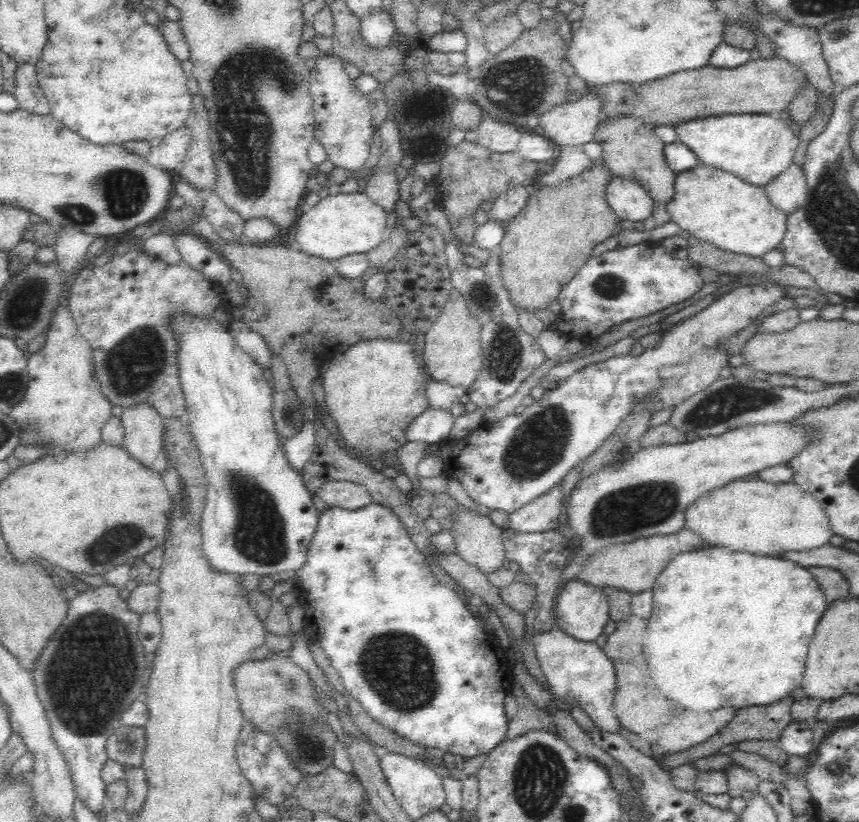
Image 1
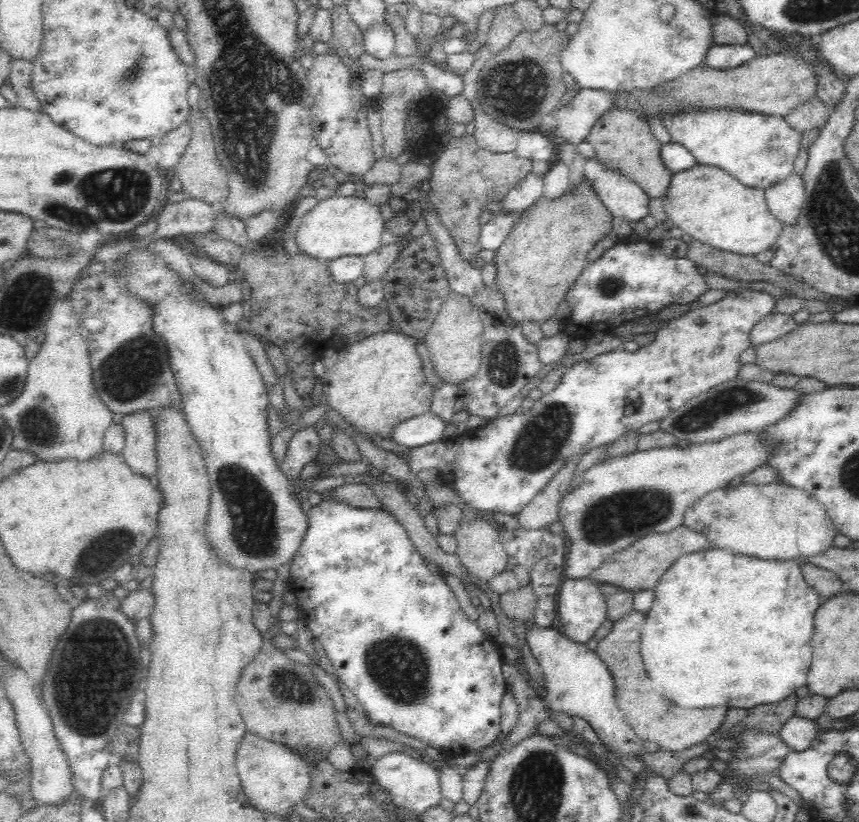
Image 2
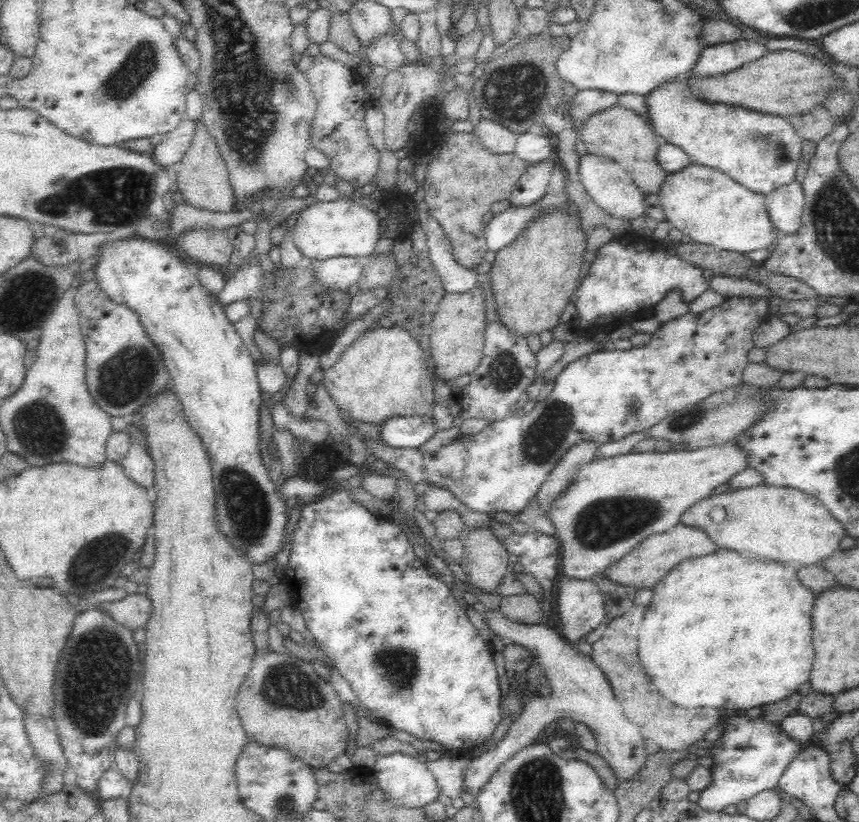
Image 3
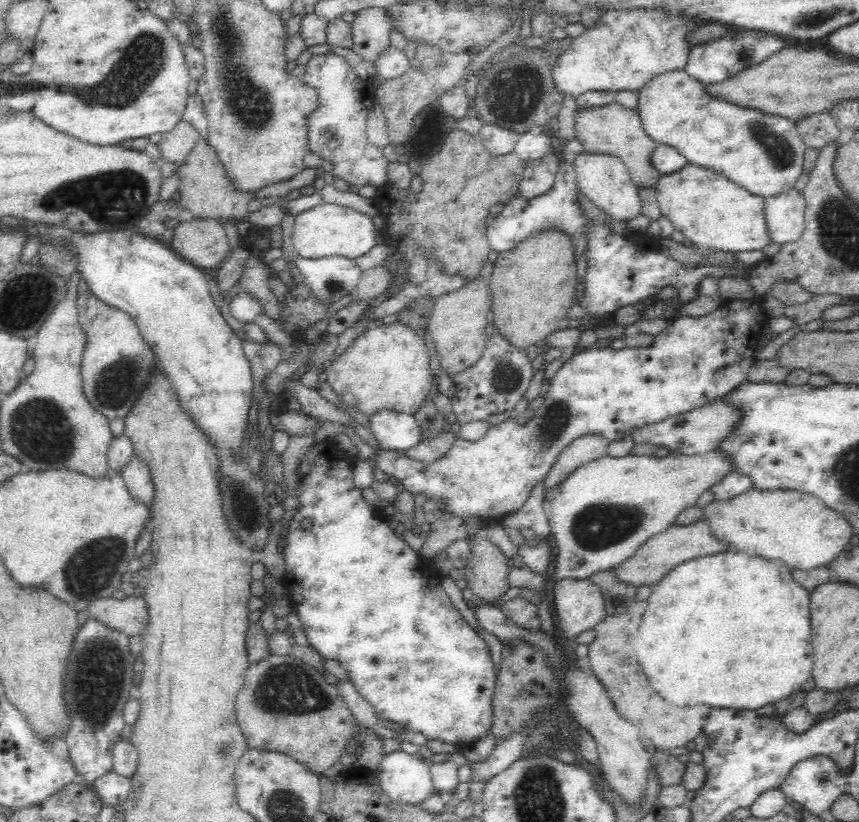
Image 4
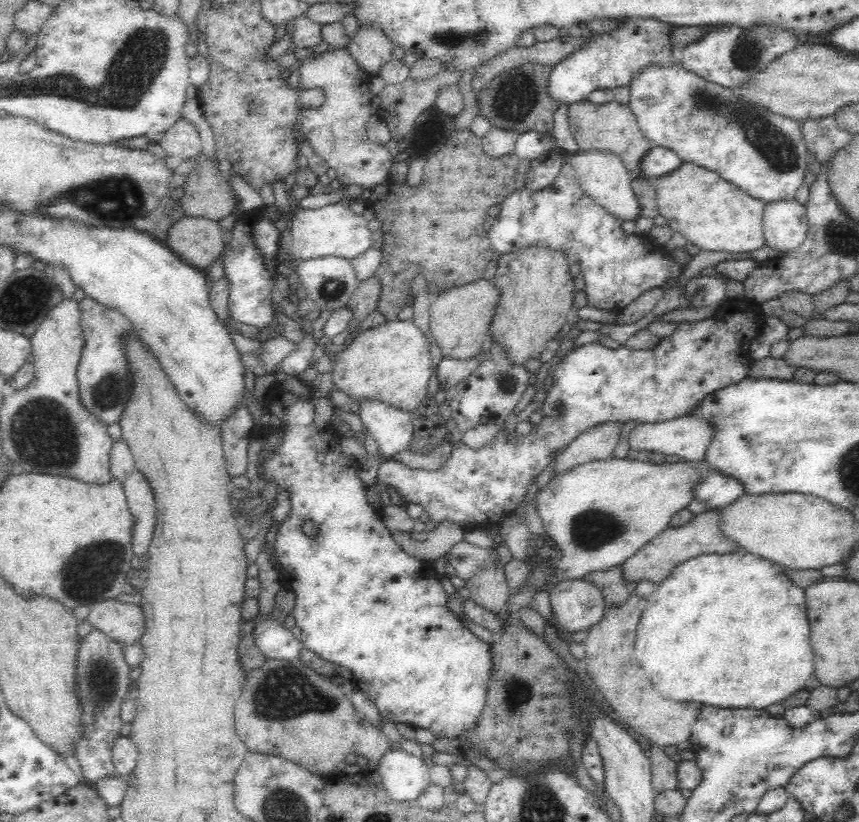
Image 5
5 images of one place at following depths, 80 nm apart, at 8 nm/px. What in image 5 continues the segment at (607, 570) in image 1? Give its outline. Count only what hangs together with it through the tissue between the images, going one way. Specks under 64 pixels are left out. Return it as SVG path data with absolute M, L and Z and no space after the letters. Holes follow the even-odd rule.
M721 507L706 509L694 515L692 520L680 527L666 527L658 536L649 540L638 552L635 552L621 564L624 578L637 583L644 579L651 580L657 585L673 571L677 564L689 558L710 553L728 554L738 552L740 550L738 543L728 538L721 531L722 511Z

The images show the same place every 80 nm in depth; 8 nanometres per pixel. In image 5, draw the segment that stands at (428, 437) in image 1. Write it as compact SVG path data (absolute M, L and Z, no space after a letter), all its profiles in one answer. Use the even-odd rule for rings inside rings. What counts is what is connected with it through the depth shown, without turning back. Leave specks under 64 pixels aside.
M358 398L358 417L378 442L381 458L407 450L412 440L411 413L375 398Z

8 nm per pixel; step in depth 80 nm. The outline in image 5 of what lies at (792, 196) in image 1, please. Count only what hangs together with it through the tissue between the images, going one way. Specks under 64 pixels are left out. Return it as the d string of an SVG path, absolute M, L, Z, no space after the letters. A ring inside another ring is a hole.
M768 202L763 214L762 232L766 247L783 254L798 250L808 236L807 211L800 202Z

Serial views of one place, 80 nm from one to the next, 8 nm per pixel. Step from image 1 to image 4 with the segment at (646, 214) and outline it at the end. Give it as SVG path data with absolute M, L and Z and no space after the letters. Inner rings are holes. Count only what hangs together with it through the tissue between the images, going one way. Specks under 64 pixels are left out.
M580 153L572 161L578 189L598 209L616 221L631 221L641 214L639 188L631 180L625 164L617 156L600 153Z

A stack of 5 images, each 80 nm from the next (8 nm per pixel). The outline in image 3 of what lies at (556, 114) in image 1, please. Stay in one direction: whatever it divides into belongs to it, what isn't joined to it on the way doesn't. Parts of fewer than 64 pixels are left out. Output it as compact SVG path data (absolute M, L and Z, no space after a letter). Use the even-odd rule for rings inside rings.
M590 89L577 91L569 110L576 131L584 124L582 120L586 120L586 116L590 116L594 112L600 112L600 110L606 110L606 108L610 108L614 104L618 104L616 93Z

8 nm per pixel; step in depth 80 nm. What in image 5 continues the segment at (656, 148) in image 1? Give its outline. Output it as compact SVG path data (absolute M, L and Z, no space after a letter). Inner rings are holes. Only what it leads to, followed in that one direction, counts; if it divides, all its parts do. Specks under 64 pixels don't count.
M587 98L567 105L566 116L570 132L574 136L580 150L608 150L622 158L625 167L632 177L640 177L640 160L650 150L652 142L644 137L634 113L627 104L610 101L604 104L594 104Z

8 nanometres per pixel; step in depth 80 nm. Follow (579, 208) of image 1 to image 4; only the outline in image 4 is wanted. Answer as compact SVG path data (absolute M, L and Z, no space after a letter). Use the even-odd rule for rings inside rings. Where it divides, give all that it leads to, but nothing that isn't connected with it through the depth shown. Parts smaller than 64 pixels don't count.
M554 229L541 233L510 251L494 255L494 270L488 281L493 296L493 327L524 353L534 345L541 346L546 336L563 328L579 282L573 238Z

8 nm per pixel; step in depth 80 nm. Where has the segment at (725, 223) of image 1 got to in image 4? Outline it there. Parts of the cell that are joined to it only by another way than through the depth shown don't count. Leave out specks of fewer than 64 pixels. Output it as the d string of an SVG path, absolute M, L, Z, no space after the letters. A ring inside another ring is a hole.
M687 162L680 170L662 175L654 188L662 215L668 217L674 229L682 232L685 241L689 244L703 246L717 252L722 250L723 252L738 253L762 251L771 243L766 232L766 199L763 196L754 196L718 172Z

